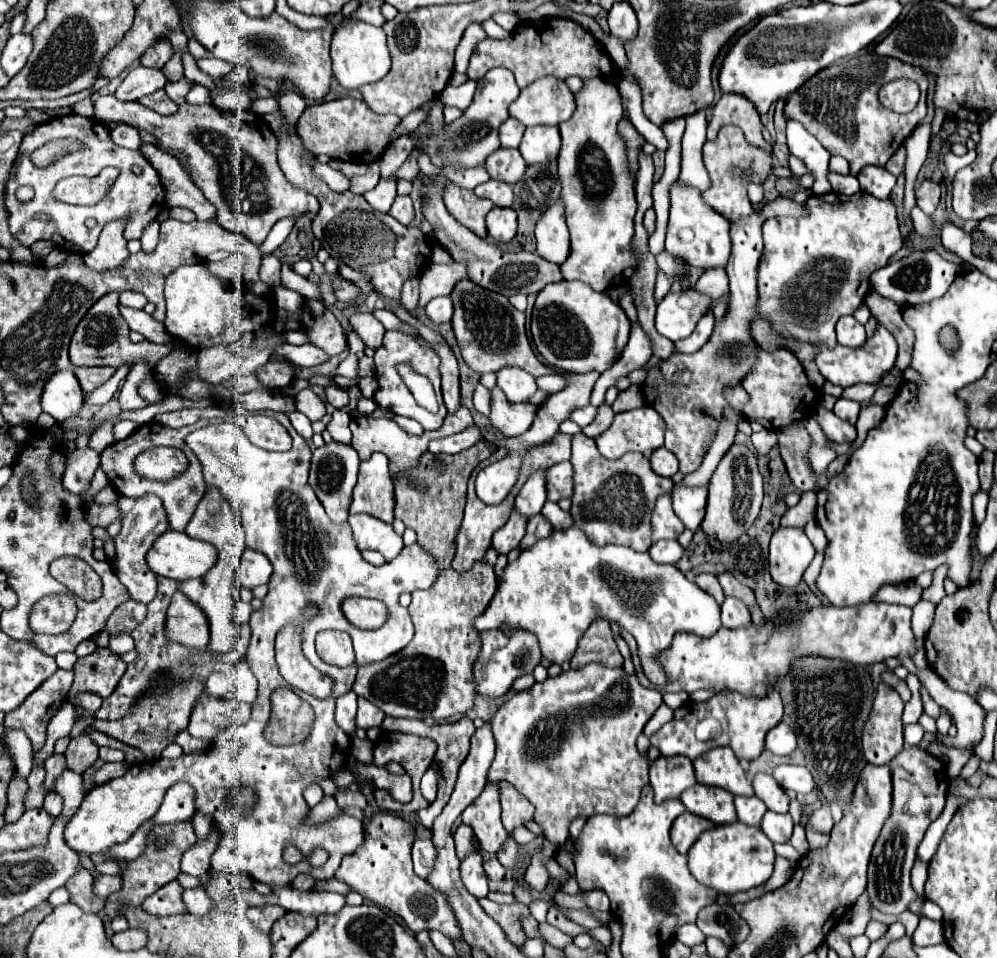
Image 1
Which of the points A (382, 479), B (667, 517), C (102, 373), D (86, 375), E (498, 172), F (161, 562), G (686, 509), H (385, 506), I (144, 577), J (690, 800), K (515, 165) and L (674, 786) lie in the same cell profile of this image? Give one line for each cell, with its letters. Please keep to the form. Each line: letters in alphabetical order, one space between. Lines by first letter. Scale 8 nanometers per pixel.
A H
B
C D
E K
F
G
I
J
L

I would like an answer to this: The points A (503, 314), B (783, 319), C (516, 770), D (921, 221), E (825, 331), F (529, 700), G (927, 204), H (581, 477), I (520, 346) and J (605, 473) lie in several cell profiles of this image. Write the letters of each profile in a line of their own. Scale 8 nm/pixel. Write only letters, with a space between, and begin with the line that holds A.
A I
B E
C F
D
G
H J

